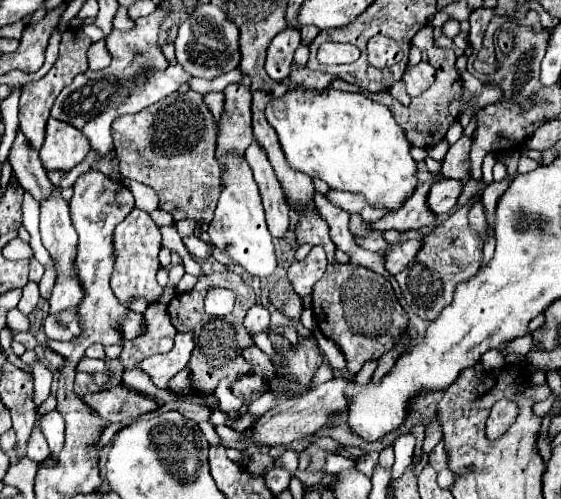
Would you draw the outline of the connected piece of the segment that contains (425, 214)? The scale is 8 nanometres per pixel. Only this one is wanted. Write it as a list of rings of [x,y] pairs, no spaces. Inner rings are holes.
[[[428,181],[419,184],[415,194],[409,198],[409,202],[403,208],[399,208],[399,212],[387,214],[381,220],[377,220],[375,224],[371,224],[373,230],[391,230],[393,228],[393,230],[407,232],[413,228],[425,228],[425,226],[433,224],[437,220],[437,214],[427,204],[427,196],[429,196],[433,183],[435,182]]]

